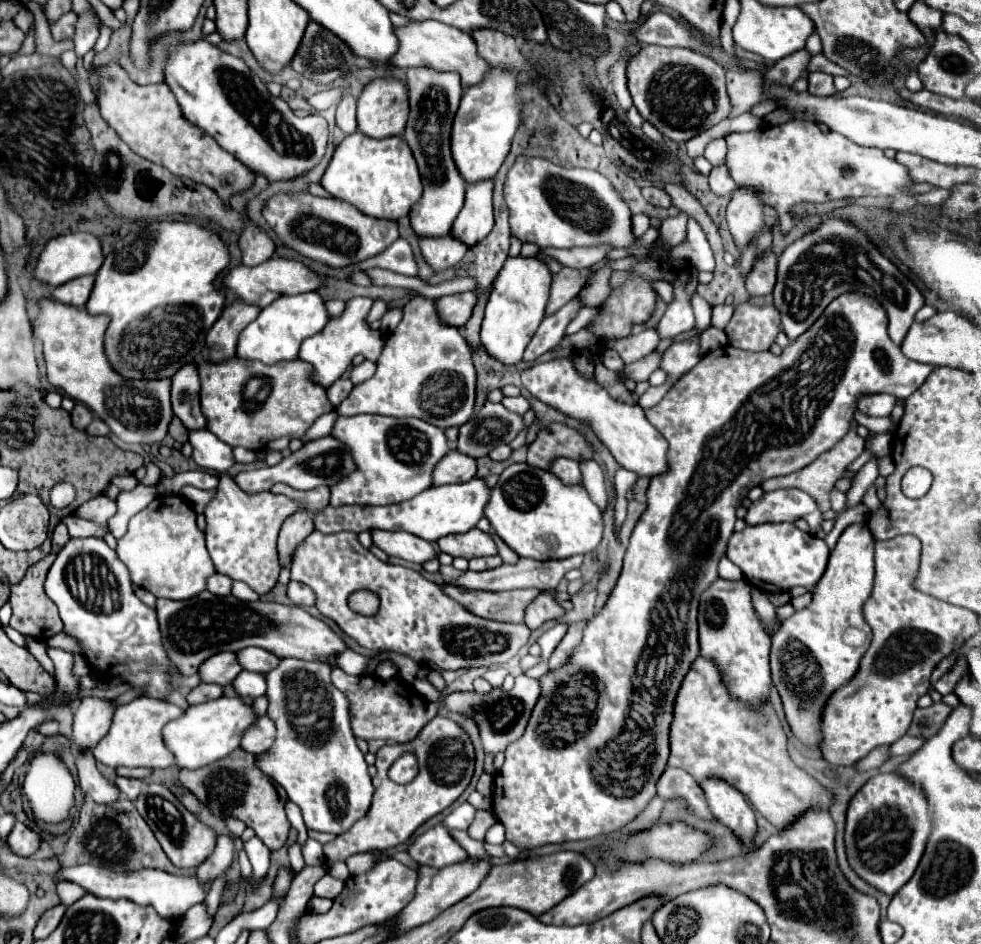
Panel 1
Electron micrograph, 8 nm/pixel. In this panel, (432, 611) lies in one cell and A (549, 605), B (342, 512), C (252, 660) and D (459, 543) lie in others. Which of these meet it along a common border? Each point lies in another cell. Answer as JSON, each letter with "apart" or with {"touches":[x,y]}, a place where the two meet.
{"A":{"touches":[527,626]},"B":{"touches":[336,533]},"C":"apart","D":"apart"}

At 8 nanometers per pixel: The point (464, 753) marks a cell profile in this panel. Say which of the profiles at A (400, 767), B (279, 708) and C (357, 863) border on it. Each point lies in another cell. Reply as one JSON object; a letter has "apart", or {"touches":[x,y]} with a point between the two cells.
{"A":{"touches":[395,761]},"B":{"touches":[367,810]},"C":{"touches":[359,852]}}

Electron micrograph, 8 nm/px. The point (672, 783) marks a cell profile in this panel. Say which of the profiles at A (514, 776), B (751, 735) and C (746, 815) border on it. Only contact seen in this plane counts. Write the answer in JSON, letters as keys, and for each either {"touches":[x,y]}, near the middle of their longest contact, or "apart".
{"A":{"touches":[658,780]},"B":{"touches":[685,771]},"C":{"touches":[705,800]}}

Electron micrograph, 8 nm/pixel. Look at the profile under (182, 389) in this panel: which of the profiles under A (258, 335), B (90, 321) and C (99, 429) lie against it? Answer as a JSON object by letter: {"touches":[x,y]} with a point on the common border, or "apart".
{"A":"apart","B":{"touches":[170,398]},"C":"apart"}

